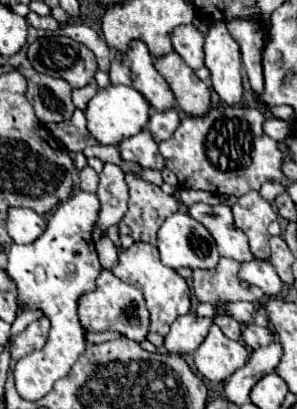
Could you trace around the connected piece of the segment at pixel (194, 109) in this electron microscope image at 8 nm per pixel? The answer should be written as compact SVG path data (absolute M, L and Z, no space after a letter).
M175 51L155 59L155 69L165 77L179 109L189 115L205 115L211 105L209 87L197 79L193 69Z

